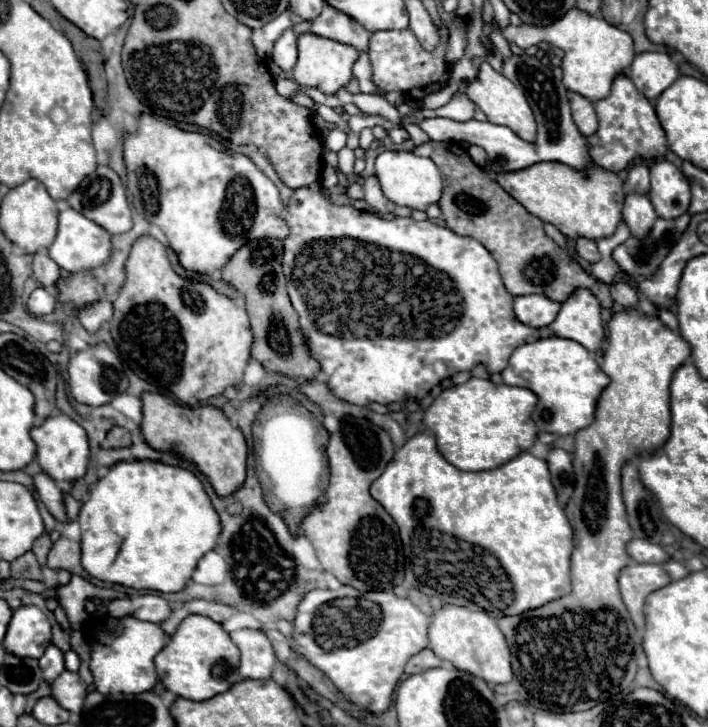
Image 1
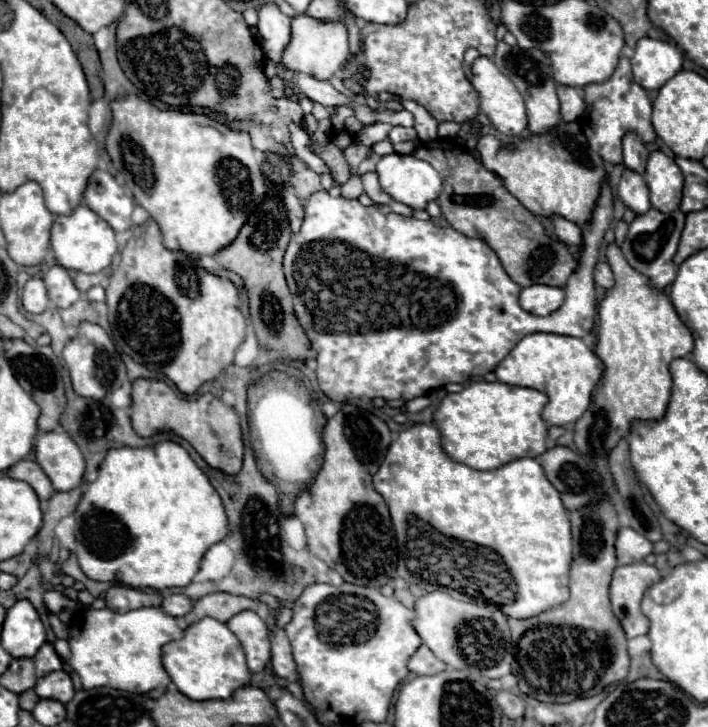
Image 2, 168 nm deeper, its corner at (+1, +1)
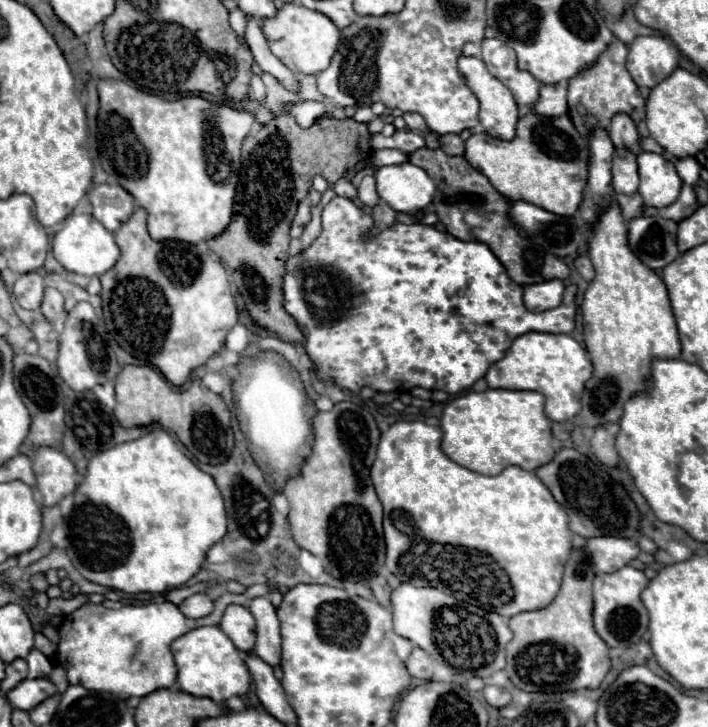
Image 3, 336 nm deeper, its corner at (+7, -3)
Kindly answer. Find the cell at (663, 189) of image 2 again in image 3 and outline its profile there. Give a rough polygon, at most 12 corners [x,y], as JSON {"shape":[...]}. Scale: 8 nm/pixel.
{"shape":[[641,152],[639,194],[645,206],[665,208],[681,192],[675,164]]}

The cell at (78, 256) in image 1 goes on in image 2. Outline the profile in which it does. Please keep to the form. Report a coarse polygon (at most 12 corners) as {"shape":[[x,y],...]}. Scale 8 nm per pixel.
{"shape":[[81,204],[55,218],[51,250],[67,270],[101,272],[113,228]]}

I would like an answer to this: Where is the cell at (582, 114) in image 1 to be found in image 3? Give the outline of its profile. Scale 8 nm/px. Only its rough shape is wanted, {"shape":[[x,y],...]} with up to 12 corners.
{"shape":[[543,84],[533,110],[541,116],[567,112],[567,86]]}

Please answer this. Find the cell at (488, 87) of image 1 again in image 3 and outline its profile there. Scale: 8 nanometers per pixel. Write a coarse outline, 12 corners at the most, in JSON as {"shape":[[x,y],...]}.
{"shape":[[459,58],[487,134],[509,140],[519,120],[507,86],[479,58]]}

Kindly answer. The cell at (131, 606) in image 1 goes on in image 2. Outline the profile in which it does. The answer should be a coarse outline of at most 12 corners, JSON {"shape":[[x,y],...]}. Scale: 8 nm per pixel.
{"shape":[[171,594],[161,602],[163,612],[185,616],[193,602],[183,594]]}

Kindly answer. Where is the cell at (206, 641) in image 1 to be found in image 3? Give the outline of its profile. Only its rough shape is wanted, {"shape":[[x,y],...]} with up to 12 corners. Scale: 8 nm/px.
{"shape":[[219,626],[171,646],[177,684],[197,698],[245,696],[243,654]]}

